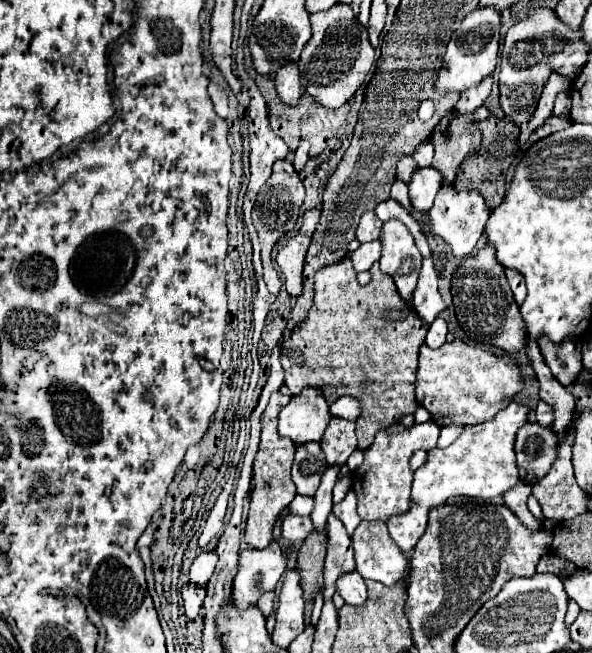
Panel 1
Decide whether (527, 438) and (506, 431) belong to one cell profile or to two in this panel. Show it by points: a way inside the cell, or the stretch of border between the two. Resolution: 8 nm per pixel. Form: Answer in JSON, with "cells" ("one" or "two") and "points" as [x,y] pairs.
{"cells":"two","points":[[522,481],[519,476],[519,469],[517,468],[514,445],[517,439],[517,432],[520,432],[520,429],[532,419]]}

